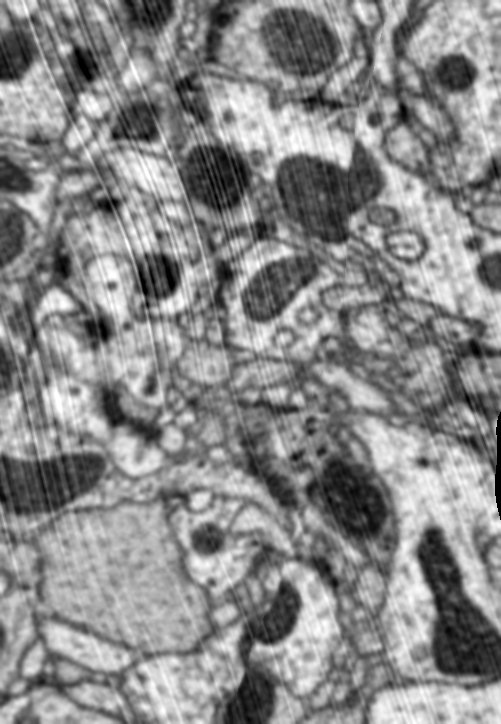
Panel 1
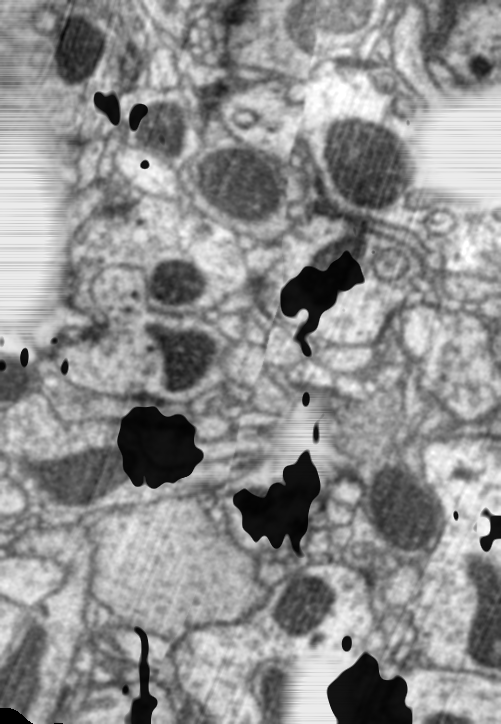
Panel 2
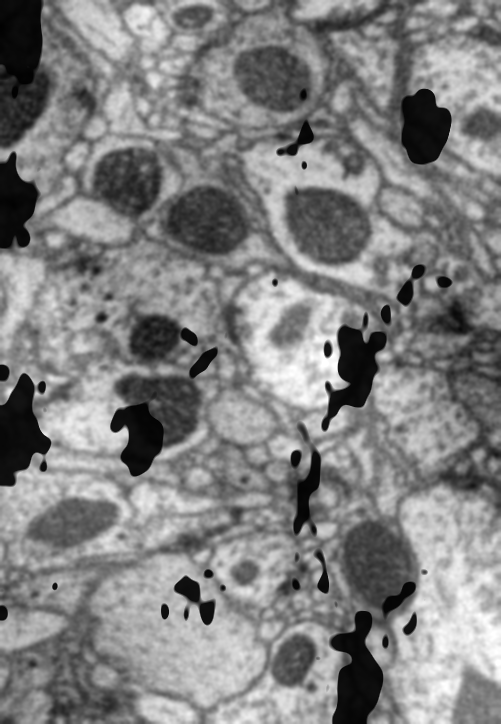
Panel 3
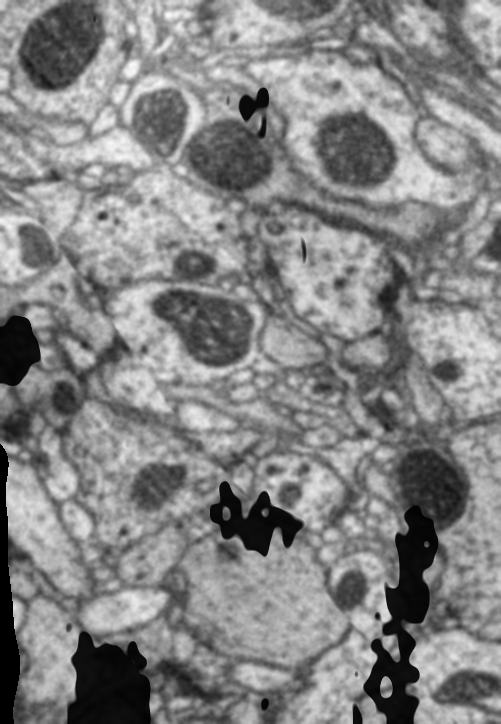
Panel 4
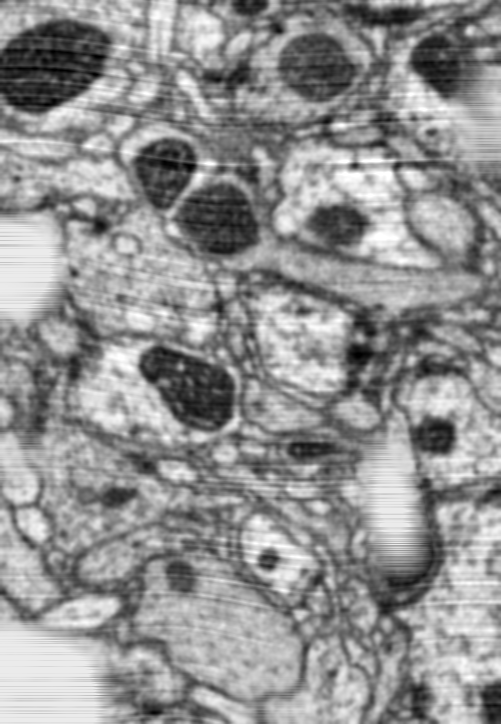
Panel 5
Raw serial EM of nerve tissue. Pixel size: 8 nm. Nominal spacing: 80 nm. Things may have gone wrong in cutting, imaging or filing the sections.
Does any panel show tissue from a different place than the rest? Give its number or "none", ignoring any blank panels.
none

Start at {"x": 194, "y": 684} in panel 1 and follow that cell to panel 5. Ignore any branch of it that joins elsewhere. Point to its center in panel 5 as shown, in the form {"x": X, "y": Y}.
{"x": 327, "y": 714}

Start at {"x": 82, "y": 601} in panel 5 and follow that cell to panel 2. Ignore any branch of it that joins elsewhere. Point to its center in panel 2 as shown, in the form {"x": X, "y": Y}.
{"x": 28, "y": 581}

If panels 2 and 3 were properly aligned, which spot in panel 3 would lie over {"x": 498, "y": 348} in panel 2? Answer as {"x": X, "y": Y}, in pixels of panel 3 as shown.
{"x": 462, "y": 394}

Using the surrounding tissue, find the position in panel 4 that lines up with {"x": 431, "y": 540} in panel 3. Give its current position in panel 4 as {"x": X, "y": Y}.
{"x": 482, "y": 466}

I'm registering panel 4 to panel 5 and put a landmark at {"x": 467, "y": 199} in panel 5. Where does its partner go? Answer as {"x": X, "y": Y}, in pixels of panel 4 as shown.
{"x": 473, "y": 128}

